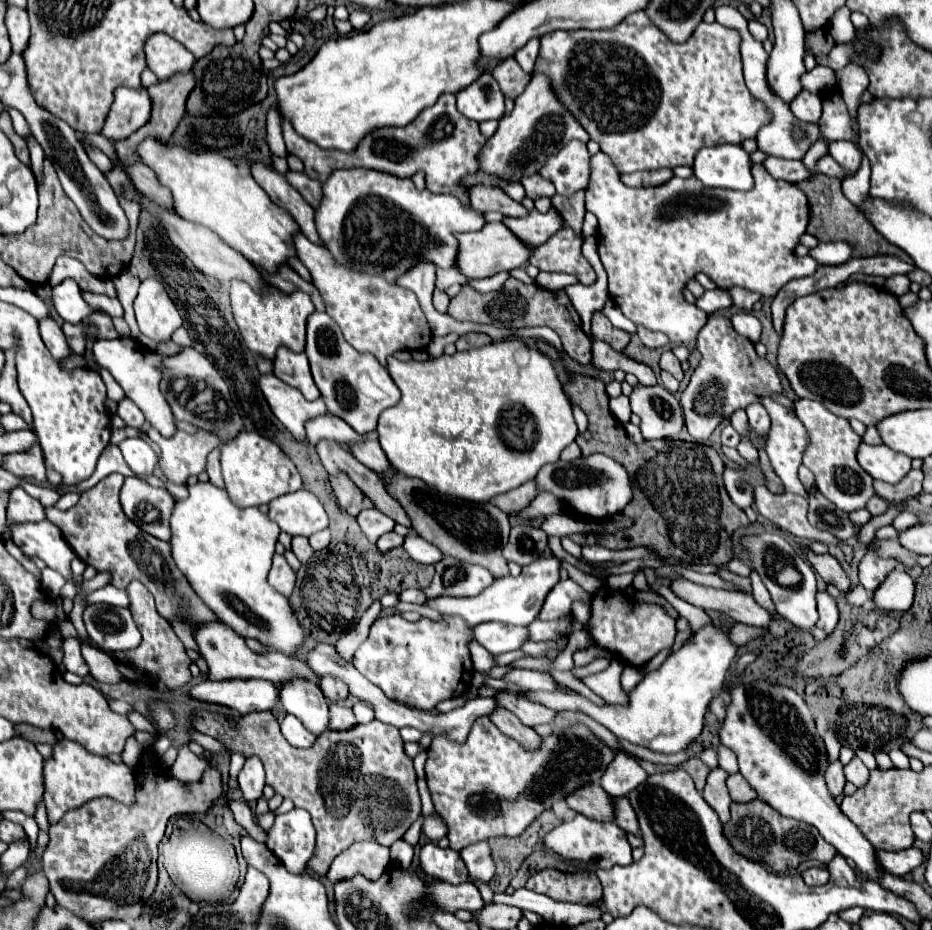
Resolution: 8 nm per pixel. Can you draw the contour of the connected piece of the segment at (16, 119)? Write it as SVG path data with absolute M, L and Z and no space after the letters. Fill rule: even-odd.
M9 108L9 116L11 116L11 120L13 120L13 128L15 128L15 132L17 132L21 138L25 138L25 136L29 134L29 126L27 126L23 114L21 114L19 110L15 110L15 108Z

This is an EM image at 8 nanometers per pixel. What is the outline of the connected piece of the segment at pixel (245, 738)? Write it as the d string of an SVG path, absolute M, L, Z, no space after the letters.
M195 712L191 714L191 722L195 730L209 734L223 742L231 752L243 754L245 758L259 756L267 772L267 784L281 796L291 798L297 808L305 808L317 830L317 848L313 858L309 860L309 868L317 874L325 874L331 862L351 844L363 840L377 840L377 844L391 846L407 828L421 816L421 800L417 792L417 776L413 768L413 760L405 754L403 738L397 728L391 728L379 720L369 724L357 724L345 732L325 732L321 734L313 746L295 748L291 746L279 728L279 720L273 712L249 712L247 716L225 716L217 712Z

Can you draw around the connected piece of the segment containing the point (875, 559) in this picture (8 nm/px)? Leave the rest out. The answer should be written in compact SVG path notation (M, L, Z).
M869 544L865 556L859 564L859 582L869 590L869 594L873 594L877 590L877 586L887 578L887 574L897 568L897 564L899 564L897 560L881 558L875 552L875 544Z

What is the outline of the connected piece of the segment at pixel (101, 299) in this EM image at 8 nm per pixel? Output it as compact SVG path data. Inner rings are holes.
M85 292L85 300L91 304L91 306L101 306L103 310L107 310L111 316L123 316L123 306L119 304L117 298L109 298L109 296L99 296L99 294L89 294Z

